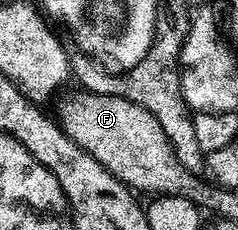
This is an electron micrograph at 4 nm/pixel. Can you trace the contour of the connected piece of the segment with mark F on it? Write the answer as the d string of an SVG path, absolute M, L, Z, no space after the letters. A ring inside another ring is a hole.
M76 88L73 94L68 94L61 100L56 114L55 117L61 128L64 129L64 134L70 136L70 140L74 140L74 144L78 144L78 148L90 152L90 156L94 156L94 160L98 160L98 164L102 164L102 168L106 168L116 179L133 191L145 190L148 196L161 194L186 196L196 206L202 202L208 202L208 198L212 198L212 194L208 194L208 190L204 190L204 184L200 186L205 179L201 175L192 174L180 163L166 132L162 132L162 124L158 124L158 120L154 120L151 112L140 103L132 102L122 96L89 94L83 88Z

